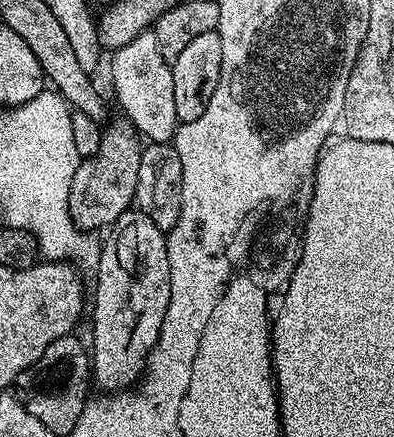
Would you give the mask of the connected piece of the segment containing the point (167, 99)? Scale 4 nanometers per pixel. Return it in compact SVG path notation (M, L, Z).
M144 31L122 48L113 53L112 82L114 92L124 108L123 113L135 127L137 133L151 142L169 142L175 137L178 125L175 111L174 80L171 65L165 60L158 48L156 35L153 31Z

